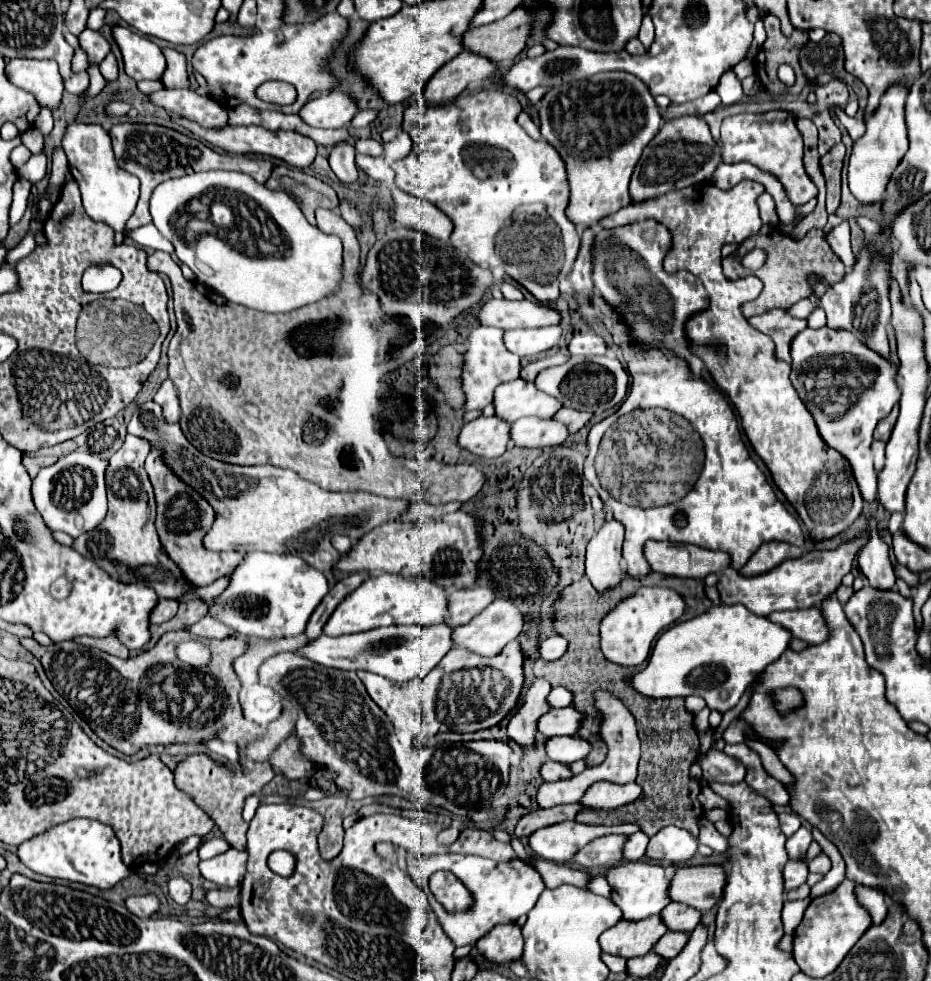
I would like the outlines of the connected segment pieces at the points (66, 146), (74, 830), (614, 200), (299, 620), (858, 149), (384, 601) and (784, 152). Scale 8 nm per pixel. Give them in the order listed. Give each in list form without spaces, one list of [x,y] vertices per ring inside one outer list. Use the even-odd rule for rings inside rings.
[[[68,123],[66,135],[62,139],[62,149],[68,159],[70,173],[74,181],[80,187],[82,193],[82,203],[86,213],[100,223],[106,223],[114,231],[122,231],[130,215],[134,213],[140,187],[138,179],[126,171],[122,171],[116,165],[116,159],[112,155],[112,143],[108,131],[104,131],[100,125],[86,125],[86,123]],[[138,185],[138,187],[136,187]]]
[[[72,819],[56,825],[52,831],[22,843],[18,847],[18,857],[26,867],[40,875],[84,883],[98,889],[110,889],[130,875],[130,867],[122,861],[120,843],[112,827],[92,819]]]
[[[624,71],[596,73],[578,85],[550,89],[546,97],[538,103],[538,113],[540,113],[542,137],[558,149],[558,153],[566,163],[568,181],[570,181],[570,205],[566,215],[572,219],[572,223],[578,229],[596,227],[602,217],[612,215],[618,209],[630,205],[630,195],[628,195],[630,175],[644,147],[654,139],[654,135],[662,127],[662,115],[648,85],[640,81],[636,75]]]
[[[254,551],[252,565],[248,553],[234,569],[228,589],[214,599],[210,613],[242,635],[266,639],[294,637],[304,633],[310,615],[326,593],[326,577],[300,557],[290,553],[268,553],[266,557],[262,551]]]
[[[890,87],[888,93],[882,97],[880,107],[866,123],[866,133],[854,143],[850,165],[848,165],[848,185],[852,195],[860,203],[880,203],[886,193],[886,185],[898,165],[898,161],[908,151],[908,135],[904,123],[904,101],[906,89],[904,87]]]
[[[382,573],[380,577],[366,579],[354,593],[350,593],[328,619],[324,633],[330,637],[362,633],[376,627],[390,625],[438,625],[448,621],[448,597],[446,589],[436,585],[434,581],[426,581],[426,577],[406,579]]]
[[[768,111],[768,113],[740,113],[726,117],[722,121],[722,159],[726,163],[748,161],[758,169],[772,173],[784,185],[792,205],[804,205],[818,195],[816,185],[808,185],[808,177],[802,165],[802,135],[796,127],[796,117],[788,111]]]

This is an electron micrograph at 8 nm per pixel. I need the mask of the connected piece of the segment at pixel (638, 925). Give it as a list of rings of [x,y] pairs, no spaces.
[[[648,917],[640,921],[620,921],[612,929],[606,929],[600,935],[600,947],[604,953],[620,955],[624,959],[646,955],[652,951],[656,941],[668,933],[662,917]]]

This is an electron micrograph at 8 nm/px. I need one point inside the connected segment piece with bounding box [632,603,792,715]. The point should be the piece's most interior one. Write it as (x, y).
(716, 655)

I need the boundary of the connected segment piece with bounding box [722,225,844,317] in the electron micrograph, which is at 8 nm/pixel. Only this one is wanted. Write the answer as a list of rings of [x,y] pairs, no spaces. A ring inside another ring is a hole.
[[[764,225],[760,229],[760,233],[748,237],[734,255],[726,257],[722,261],[722,267],[724,267],[724,275],[728,279],[740,279],[740,277],[746,277],[750,273],[756,273],[756,277],[762,279],[764,283],[764,291],[762,295],[752,301],[752,303],[746,303],[742,307],[742,313],[744,317],[754,317],[754,315],[760,315],[760,313],[766,313],[770,309],[784,309],[788,311],[794,303],[798,303],[800,299],[804,297],[810,297],[812,295],[812,285],[808,281],[808,277],[820,277],[824,281],[824,285],[832,285],[836,281],[840,281],[840,277],[844,277],[844,265],[842,261],[836,257],[836,253],[830,249],[828,241],[826,241],[826,233],[822,229],[812,229],[806,233],[806,237],[802,241],[796,241],[792,239],[790,235],[770,227],[770,225]],[[754,247],[760,247],[766,251],[766,263],[752,271],[752,269],[746,269],[742,267],[742,257],[752,251]],[[798,265],[800,265],[800,285],[798,285]]]

